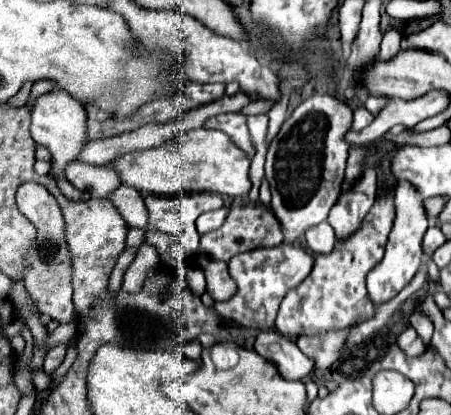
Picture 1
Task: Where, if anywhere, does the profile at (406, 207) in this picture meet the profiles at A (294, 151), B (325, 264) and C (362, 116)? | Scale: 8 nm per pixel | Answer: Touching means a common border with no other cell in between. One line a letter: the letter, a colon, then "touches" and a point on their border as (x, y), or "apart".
A: apart
B: touches (384, 249)
C: apart

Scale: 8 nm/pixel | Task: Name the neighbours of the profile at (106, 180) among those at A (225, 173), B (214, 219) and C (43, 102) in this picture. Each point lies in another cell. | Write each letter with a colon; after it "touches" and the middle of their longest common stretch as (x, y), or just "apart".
A: touches (116, 171)
B: apart
C: touches (66, 165)

